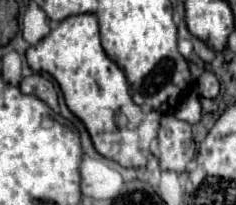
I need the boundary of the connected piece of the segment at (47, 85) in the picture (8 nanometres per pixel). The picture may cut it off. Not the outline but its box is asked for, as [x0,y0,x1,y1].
[19,75,57,109]

